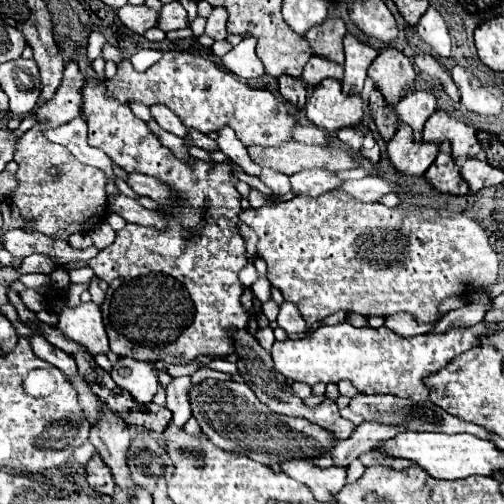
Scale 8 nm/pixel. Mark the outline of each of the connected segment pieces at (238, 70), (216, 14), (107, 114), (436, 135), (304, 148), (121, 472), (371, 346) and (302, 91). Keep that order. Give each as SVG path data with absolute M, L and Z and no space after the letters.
M248 36L238 46L234 46L226 56L222 56L222 64L244 80L260 78L266 70L262 60L256 56L256 38Z
M214 8L208 18L208 24L206 24L206 34L212 36L214 40L226 40L226 36L228 36L226 20L228 20L226 8Z
M64 44L62 50L70 54L70 58L78 60L82 72L86 74L86 86L82 90L82 114L88 122L88 144L94 148L100 148L108 154L108 158L120 166L126 172L140 172L150 174L166 182L176 196L180 196L178 206L170 206L168 212L172 214L168 218L166 232L158 232L150 226L136 226L126 224L118 234L114 244L100 250L96 258L84 262L90 266L98 278L106 280L108 292L106 300L102 304L102 318L110 340L110 350L118 356L130 356L142 362L156 362L162 360L166 364L184 364L192 362L200 354L230 354L234 352L230 332L234 328L246 328L248 324L248 312L240 304L240 296L244 292L238 272L246 266L246 242L238 232L240 224L240 194L234 188L236 178L232 176L230 168L226 164L218 162L202 162L202 160L190 160L182 162L176 160L176 156L160 144L160 140L150 132L148 124L140 118L136 118L130 110L130 106L120 104L116 100L108 100L104 82L96 82L94 70L86 58L86 52L82 48L76 48L74 44Z
M436 110L426 126L424 126L424 140L440 144L442 140L452 142L452 154L456 160L472 158L480 150L480 142L476 138L476 130L452 116L448 116L444 110Z
M290 142L290 144L282 144L282 148L250 146L248 154L256 164L270 166L272 170L278 170L288 176L310 168L326 168L338 172L338 170L352 170L362 166L352 154L348 154L346 148L340 148L336 144L308 146L300 142Z
M104 410L100 412L98 424L94 424L94 428L90 430L88 440L96 446L98 454L112 470L116 486L136 488L136 484L130 482L130 470L126 464L126 452L130 446L130 432L126 422L112 410Z
M348 322L336 326L320 326L300 340L274 342L272 356L274 366L292 382L306 382L310 386L324 382L350 380L364 394L392 394L400 398L410 398L414 402L428 400L430 388L426 388L424 378L436 374L442 366L454 360L458 354L480 344L482 336L490 336L492 330L486 324L474 326L454 326L442 334L422 334L404 338L386 326L356 328Z
M282 74L278 78L278 84L280 84L280 94L290 104L294 104L296 108L304 108L306 94L308 94L308 86L306 86L306 82L302 78L292 78L288 74Z

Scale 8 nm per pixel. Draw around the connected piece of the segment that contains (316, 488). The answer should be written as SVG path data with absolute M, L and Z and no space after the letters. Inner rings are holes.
M286 460L280 468L286 476L304 482L316 500L336 502L336 494L346 480L346 468L318 468L310 460Z

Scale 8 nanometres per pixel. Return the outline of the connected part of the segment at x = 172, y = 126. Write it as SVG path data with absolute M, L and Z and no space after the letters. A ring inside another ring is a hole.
M162 104L152 106L150 112L152 112L152 118L154 118L164 130L168 130L168 132L180 136L180 138L184 138L184 134L188 134L188 128L180 122L180 118L178 118L174 112L168 110L166 106L162 106Z

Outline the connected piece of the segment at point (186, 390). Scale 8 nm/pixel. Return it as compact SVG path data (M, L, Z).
M190 376L172 378L172 382L164 388L166 406L174 414L172 422L178 428L182 428L186 424L186 420L192 416L192 410L190 410L190 388L192 388Z

